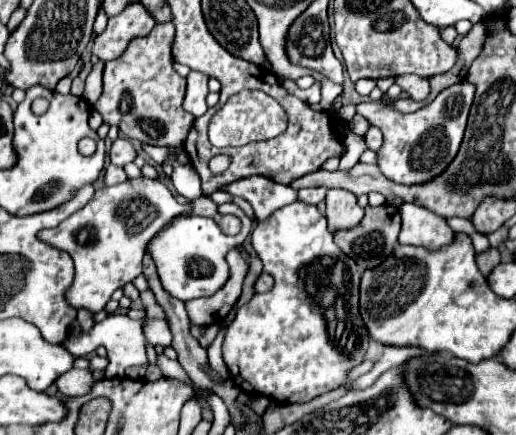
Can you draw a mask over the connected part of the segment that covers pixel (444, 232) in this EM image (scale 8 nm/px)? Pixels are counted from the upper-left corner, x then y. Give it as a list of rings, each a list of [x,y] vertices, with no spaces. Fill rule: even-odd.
[[[403,203],[399,213],[403,219],[399,233],[401,245],[417,245],[427,251],[437,251],[455,241],[455,231],[439,215],[413,203]]]

